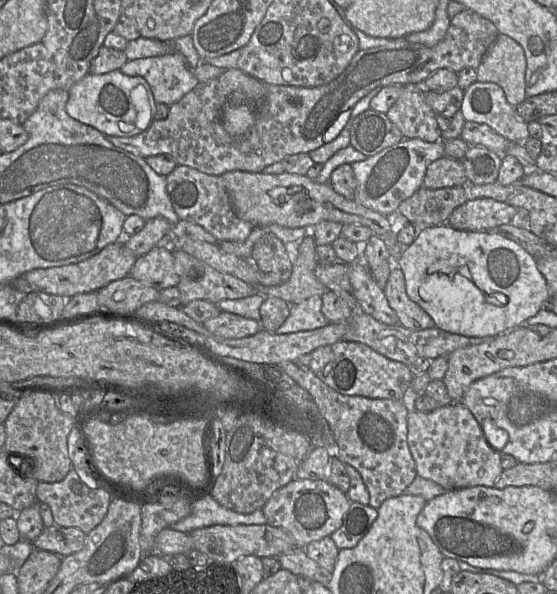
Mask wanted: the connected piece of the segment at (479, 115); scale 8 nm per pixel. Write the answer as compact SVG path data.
M476 81L471 84L464 91L460 110L466 121L487 124L511 143L525 146L530 138L528 123L516 113L515 107L508 103L503 89L495 83Z

